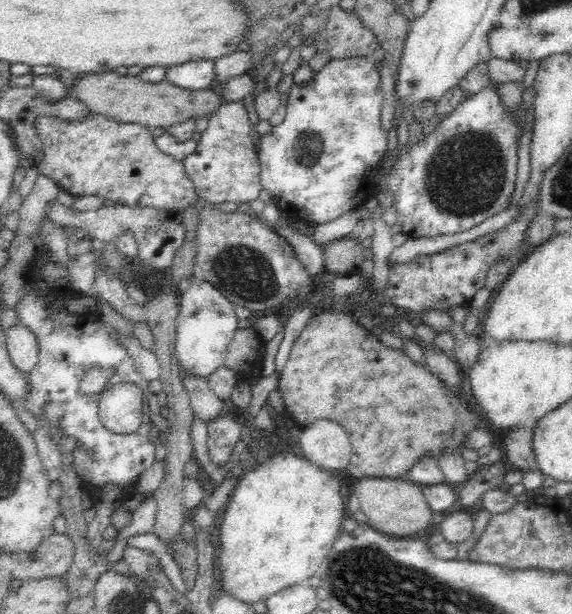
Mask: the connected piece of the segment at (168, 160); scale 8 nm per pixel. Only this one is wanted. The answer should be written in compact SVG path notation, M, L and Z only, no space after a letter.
M90 113L79 120L61 120L56 116L37 116L35 131L41 139L43 158L37 164L39 174L48 176L59 186L76 197L96 194L109 203L124 204L130 207L153 206L158 209L176 209L182 212L198 193L184 163L162 153L155 145L155 137L146 126L137 123L122 123L108 116Z

